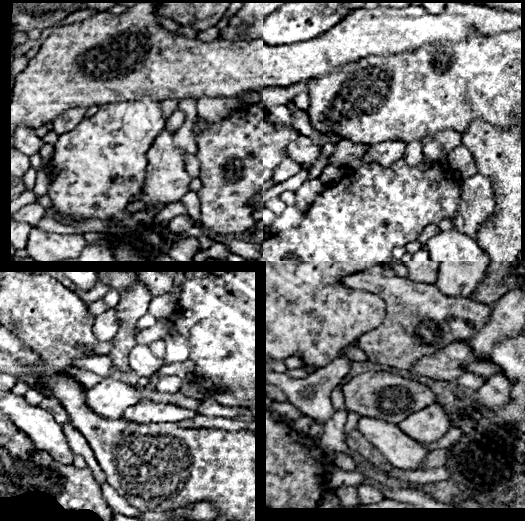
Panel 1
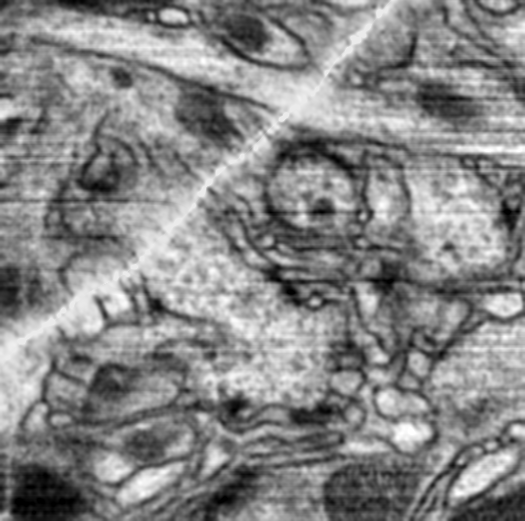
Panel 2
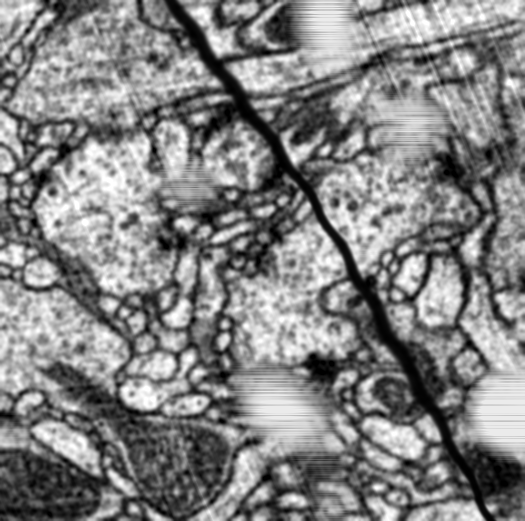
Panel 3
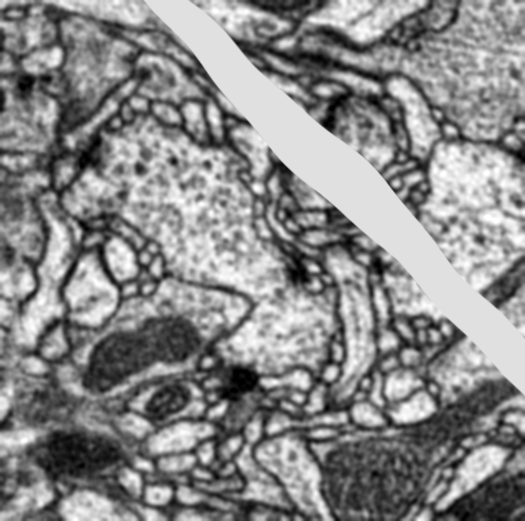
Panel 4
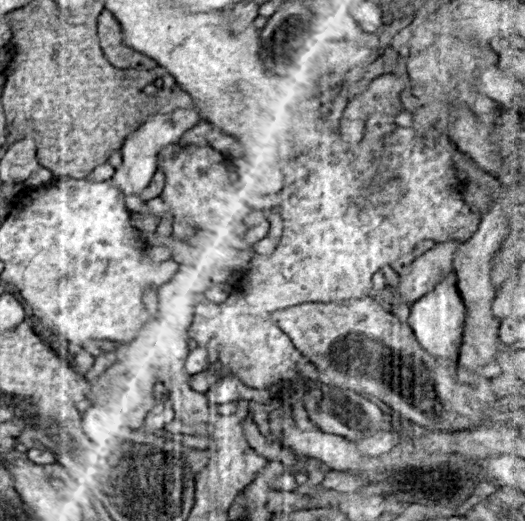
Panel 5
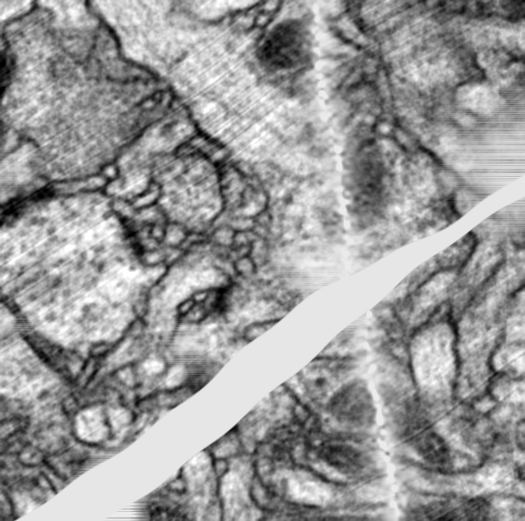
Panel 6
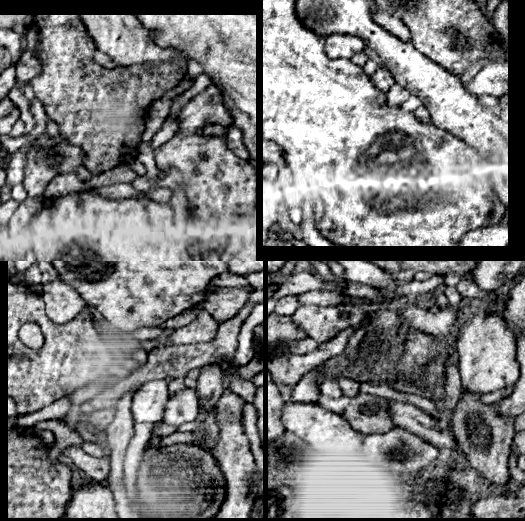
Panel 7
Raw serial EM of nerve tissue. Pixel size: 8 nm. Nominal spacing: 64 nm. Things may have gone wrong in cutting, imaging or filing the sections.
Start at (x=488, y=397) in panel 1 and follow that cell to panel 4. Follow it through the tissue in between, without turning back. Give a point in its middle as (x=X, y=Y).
(x=33, y=365)

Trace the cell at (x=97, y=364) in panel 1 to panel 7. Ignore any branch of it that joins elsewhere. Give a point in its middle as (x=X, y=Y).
(x=182, y=408)

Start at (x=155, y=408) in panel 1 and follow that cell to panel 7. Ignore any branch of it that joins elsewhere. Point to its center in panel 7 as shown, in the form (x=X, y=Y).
(x=210, y=389)

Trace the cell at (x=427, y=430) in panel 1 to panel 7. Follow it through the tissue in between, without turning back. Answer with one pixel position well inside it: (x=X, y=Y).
(x=399, y=452)

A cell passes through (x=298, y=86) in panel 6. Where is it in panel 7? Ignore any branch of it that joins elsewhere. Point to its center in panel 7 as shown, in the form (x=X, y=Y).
(x=338, y=47)

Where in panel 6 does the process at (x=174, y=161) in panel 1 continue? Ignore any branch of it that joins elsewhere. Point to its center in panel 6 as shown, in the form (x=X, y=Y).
(x=164, y=138)

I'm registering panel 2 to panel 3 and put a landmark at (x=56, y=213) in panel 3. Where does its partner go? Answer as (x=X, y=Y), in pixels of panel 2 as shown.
(x=492, y=247)

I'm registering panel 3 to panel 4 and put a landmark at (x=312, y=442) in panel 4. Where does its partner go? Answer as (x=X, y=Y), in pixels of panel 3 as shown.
(x=240, y=429)

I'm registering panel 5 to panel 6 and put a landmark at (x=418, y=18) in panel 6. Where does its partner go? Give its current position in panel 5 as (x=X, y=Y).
(x=435, y=5)

